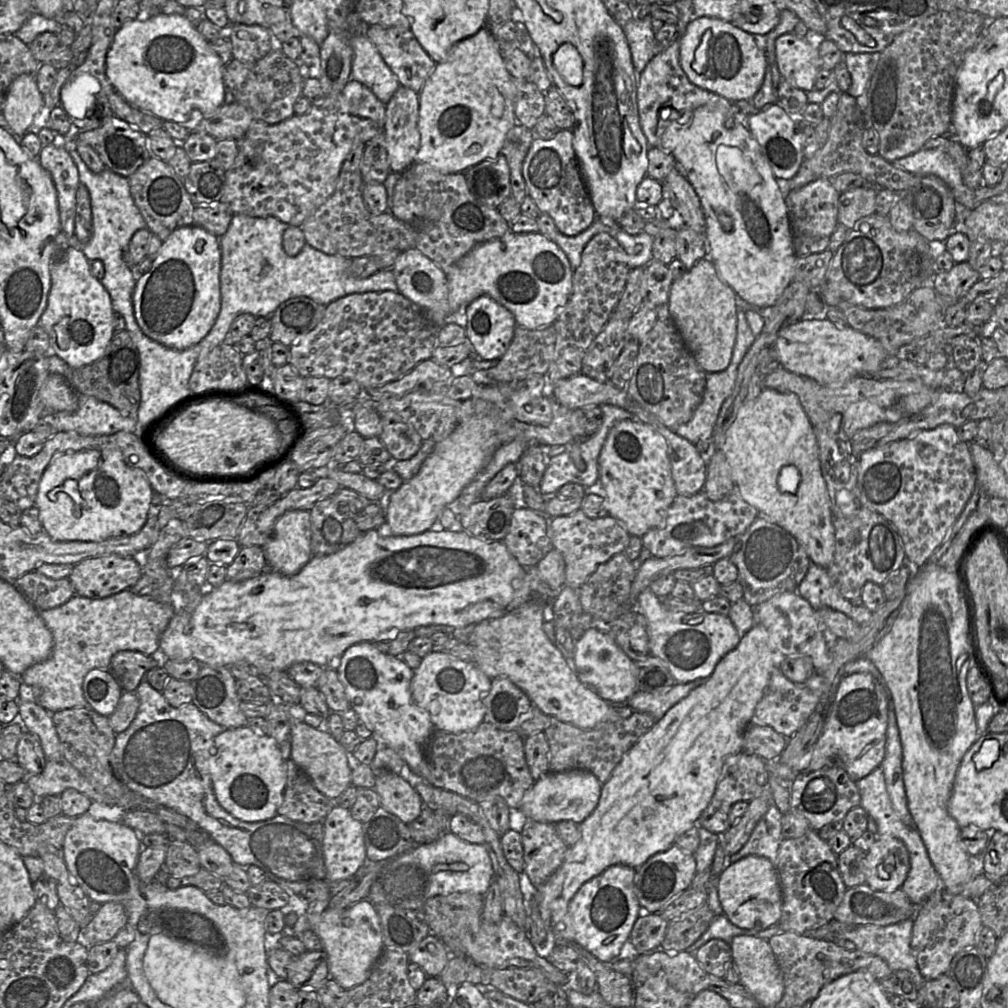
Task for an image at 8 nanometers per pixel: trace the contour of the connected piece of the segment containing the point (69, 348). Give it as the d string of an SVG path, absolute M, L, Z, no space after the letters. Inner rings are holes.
M68 246L55 256L50 267L47 305L38 325L48 334L50 351L72 368L100 359L115 332L111 298L90 271L90 261L81 250Z

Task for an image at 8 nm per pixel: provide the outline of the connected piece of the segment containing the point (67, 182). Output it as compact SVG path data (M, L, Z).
M54 144L42 146L37 160L46 169L57 191L61 232L67 237L74 236L76 190L80 184L79 173L69 152Z

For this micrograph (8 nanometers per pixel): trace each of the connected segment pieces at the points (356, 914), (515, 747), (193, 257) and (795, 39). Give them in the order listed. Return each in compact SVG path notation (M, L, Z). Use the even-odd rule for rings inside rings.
M362 899L344 909L327 907L321 914L310 915L308 921L327 954L330 978L344 989L363 983L385 948L381 920L375 905L368 899Z
M485 720L476 728L461 733L433 730L424 743L423 760L410 772L434 787L455 792L476 803L502 797L511 809L519 809L525 792L535 781L525 759L524 738L518 730L505 731Z
M196 224L175 229L163 242L150 269L136 280L134 316L143 333L176 350L198 344L213 327L221 308L219 238Z
M793 32L782 34L775 41L775 57L782 78L804 92L815 89L817 73L822 69L816 39L799 37Z

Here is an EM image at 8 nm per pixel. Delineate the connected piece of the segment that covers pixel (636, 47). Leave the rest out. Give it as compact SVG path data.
M650 15L634 17L624 27L624 32L630 47L635 73L638 77L649 61L658 54L652 17Z

